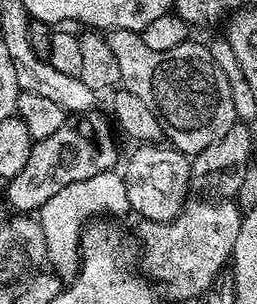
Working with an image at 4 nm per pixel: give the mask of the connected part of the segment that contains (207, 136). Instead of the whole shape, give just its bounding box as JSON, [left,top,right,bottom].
[105,29,239,157]

